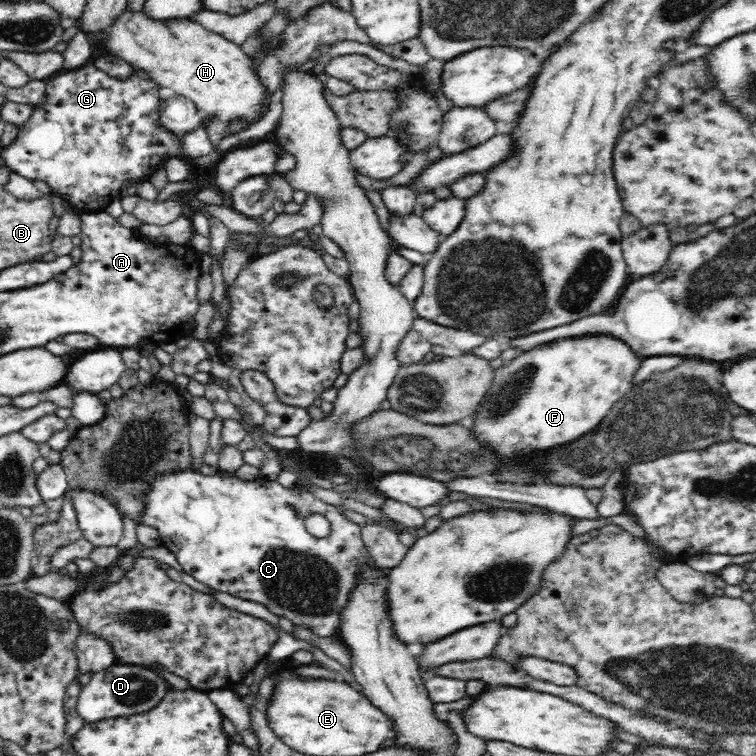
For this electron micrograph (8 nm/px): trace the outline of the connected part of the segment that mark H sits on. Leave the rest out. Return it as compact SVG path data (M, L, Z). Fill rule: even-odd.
M124 11L122 18L116 20L112 30L108 32L105 38L105 48L107 54L118 55L126 62L129 62L136 69L146 71L150 79L161 87L172 89L178 96L188 98L200 112L203 120L203 128L208 134L208 139L212 142L214 148L226 137L232 133L231 126L240 121L246 128L260 121L270 104L272 92L264 87L260 81L258 73L258 64L255 64L252 58L246 55L240 45L224 38L221 34L208 30L196 20L176 19L166 22L154 22L146 18L142 12L130 14L130 11Z

